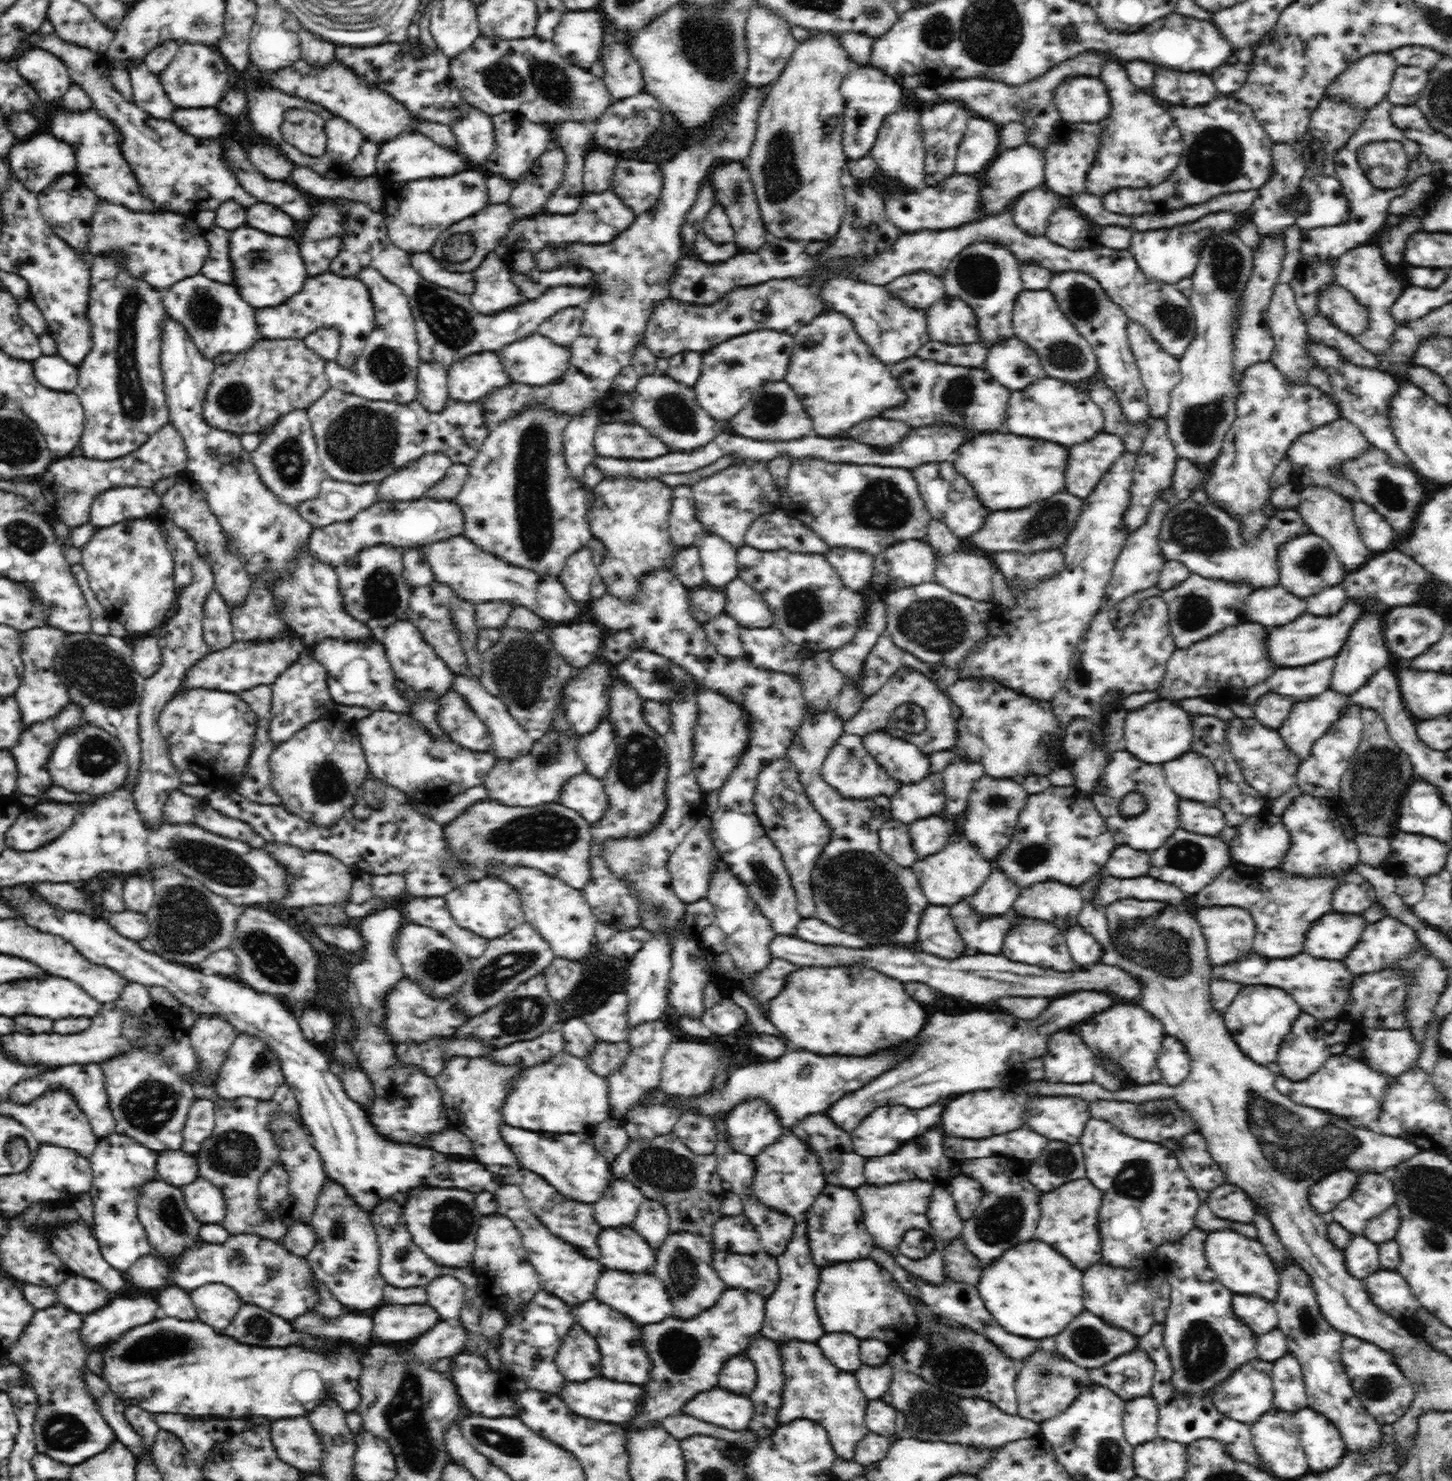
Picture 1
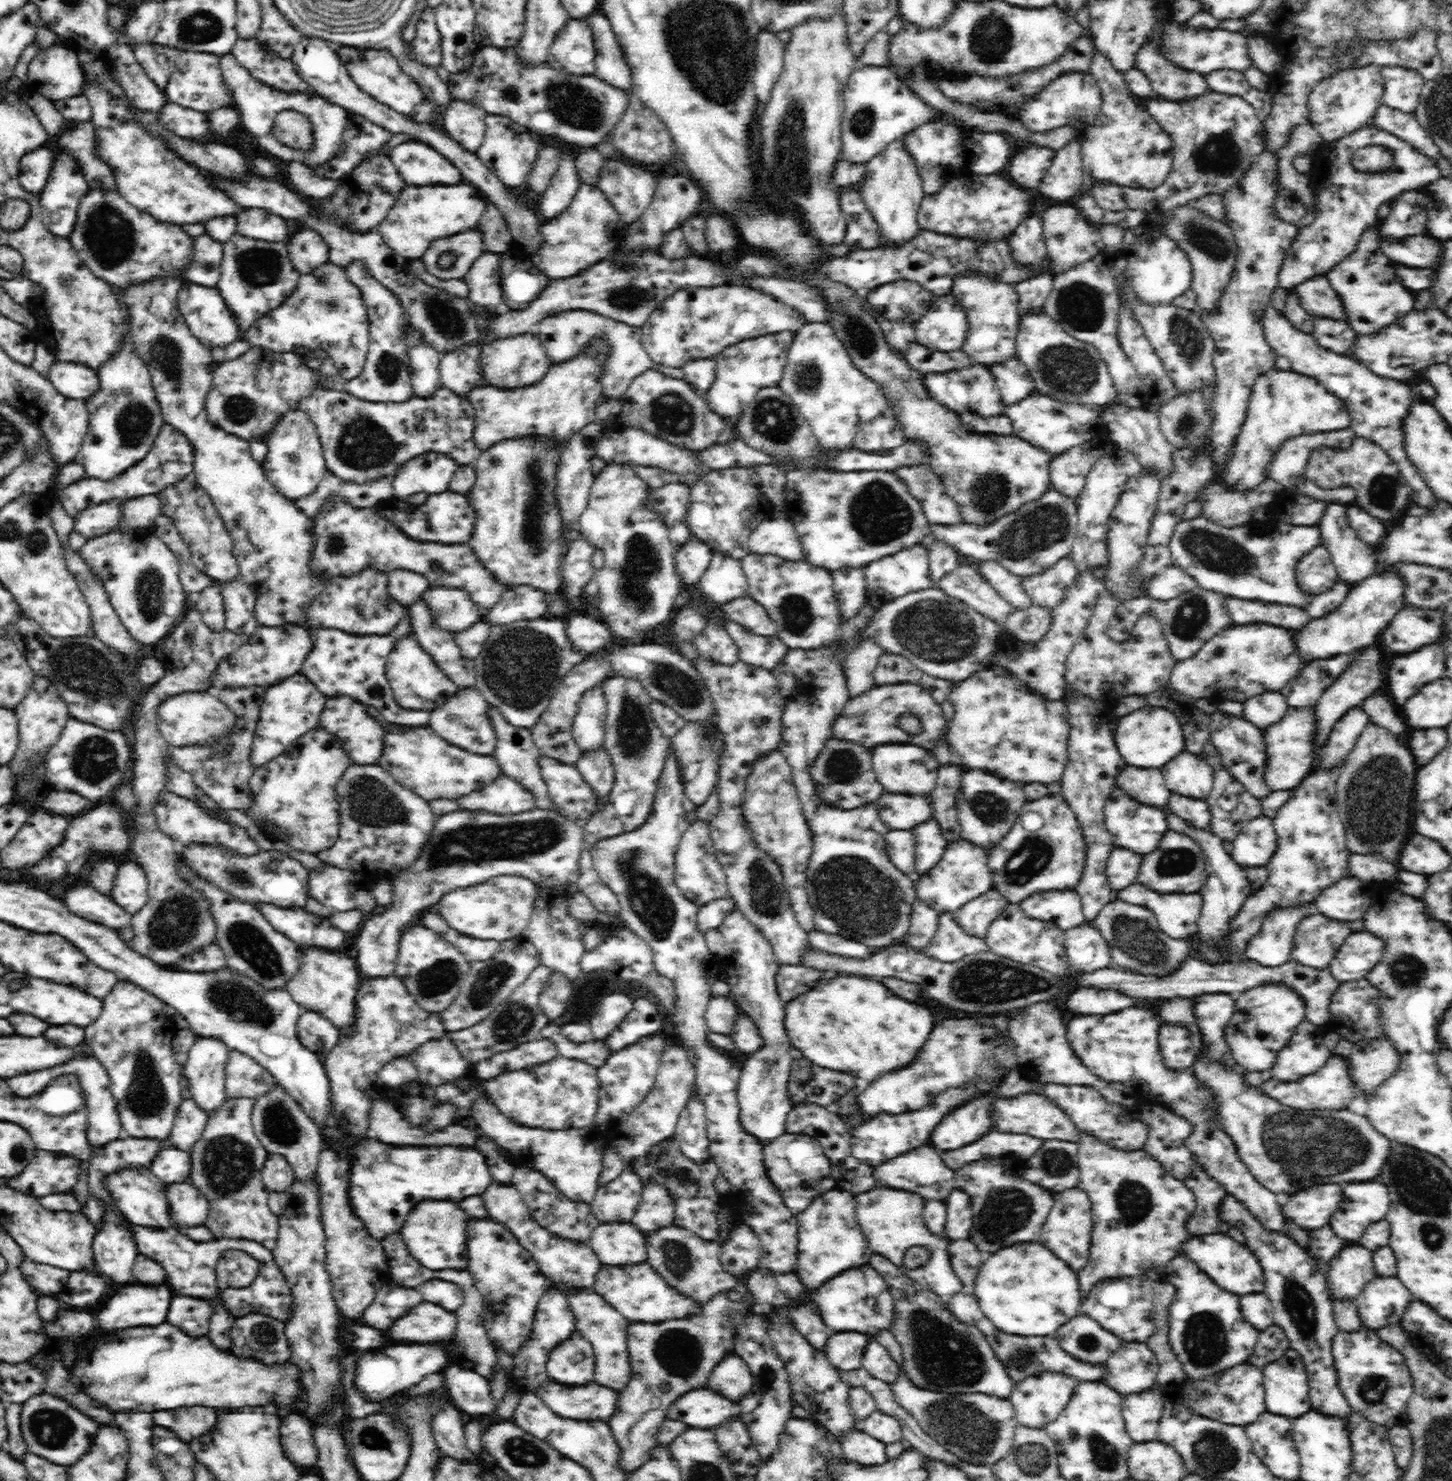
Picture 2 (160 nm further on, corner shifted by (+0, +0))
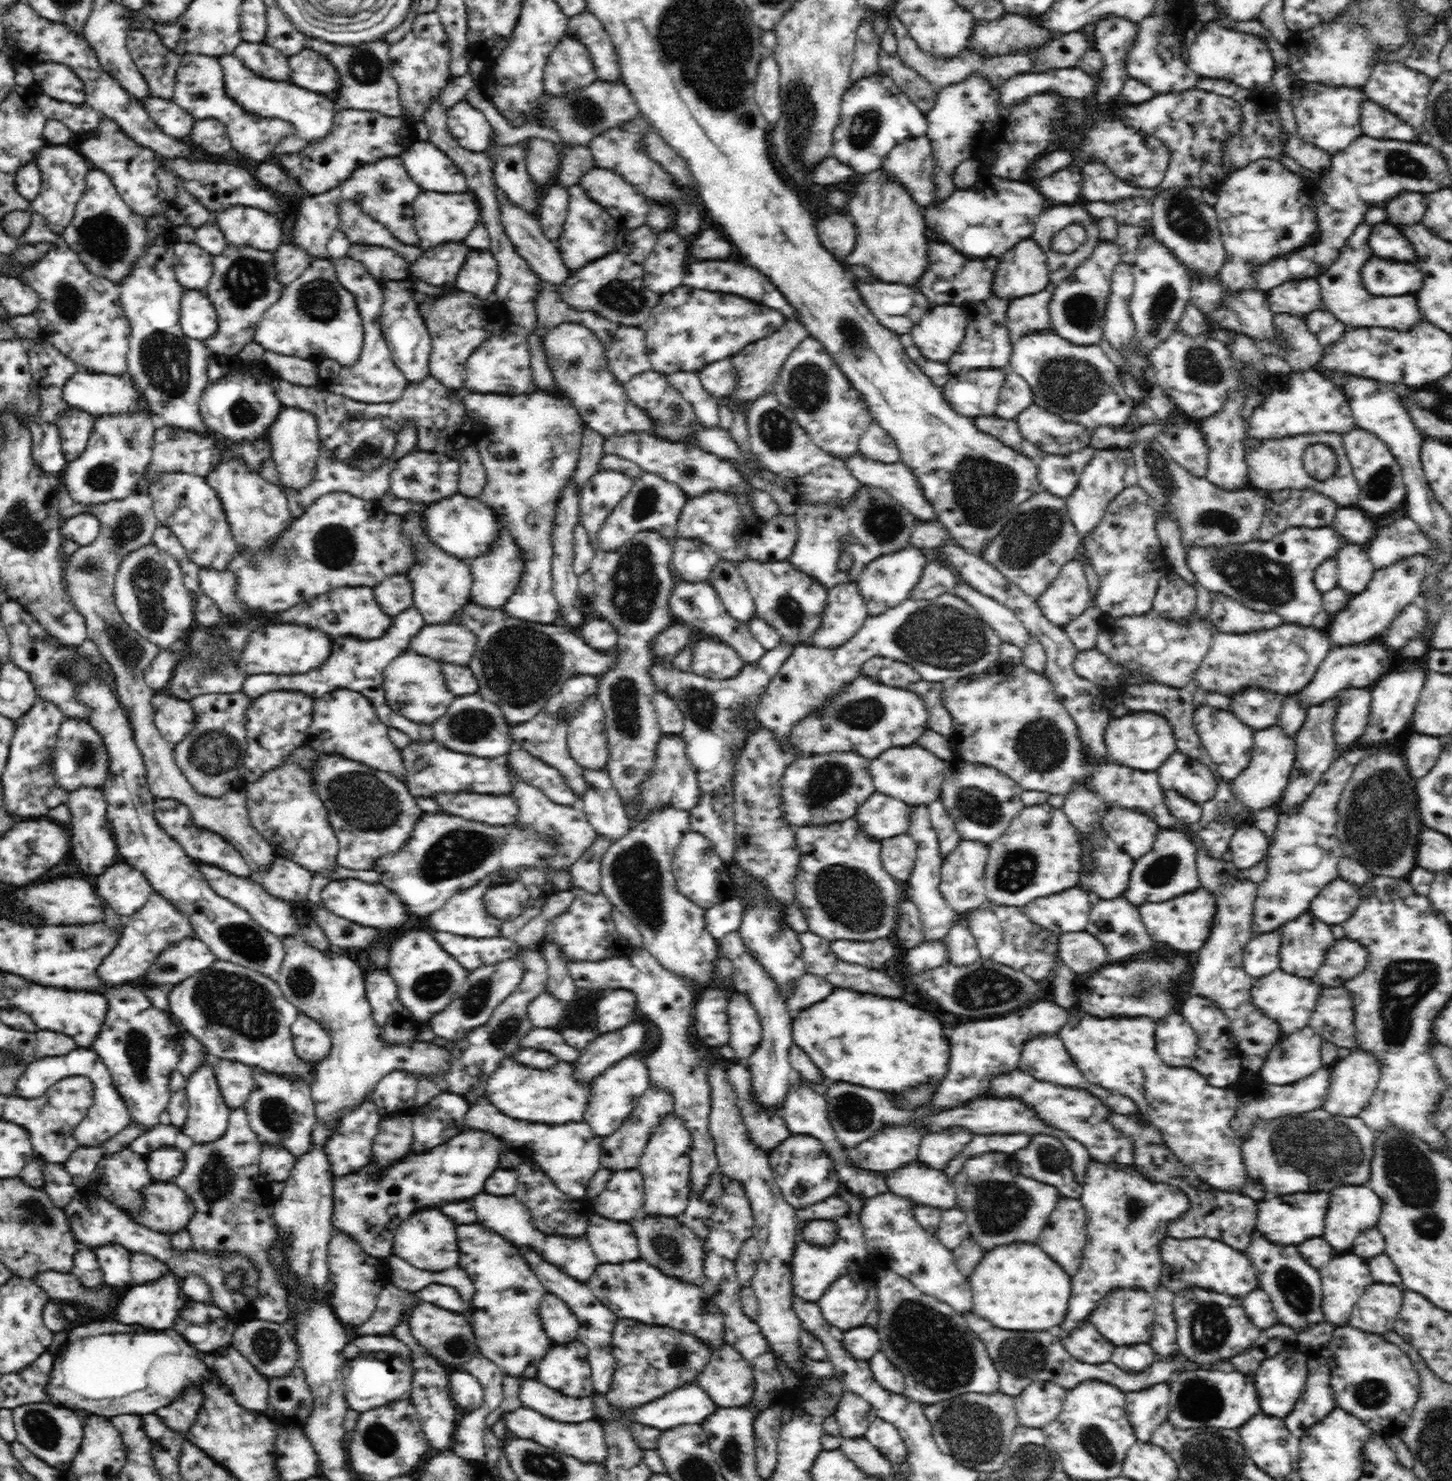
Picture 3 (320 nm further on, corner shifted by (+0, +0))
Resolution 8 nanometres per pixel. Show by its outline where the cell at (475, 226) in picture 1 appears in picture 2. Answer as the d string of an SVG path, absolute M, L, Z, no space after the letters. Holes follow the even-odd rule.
M476 229L435 240L424 252L421 261L428 273L441 279L462 279L478 256L484 253L482 235ZM452 255L451 263L440 262L441 256Z

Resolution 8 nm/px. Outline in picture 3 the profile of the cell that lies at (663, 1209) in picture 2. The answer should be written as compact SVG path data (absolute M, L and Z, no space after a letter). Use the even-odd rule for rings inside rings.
M674 1111L664 1114L660 1120L651 1138L648 1138L637 1166L642 1173L645 1190L640 1213L649 1217L677 1217L688 1206L691 1192L691 1161L688 1153L691 1149L691 1134Z

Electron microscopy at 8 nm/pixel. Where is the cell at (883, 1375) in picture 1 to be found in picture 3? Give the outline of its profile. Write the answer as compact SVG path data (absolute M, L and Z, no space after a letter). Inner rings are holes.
M848 1391L844 1392L844 1398L838 1404L834 1415L842 1439L864 1437L870 1423L877 1419L870 1405L860 1396Z

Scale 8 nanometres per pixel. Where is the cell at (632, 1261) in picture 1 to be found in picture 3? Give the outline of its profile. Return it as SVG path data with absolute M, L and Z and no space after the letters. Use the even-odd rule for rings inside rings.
M593 1212L588 1219L585 1238L588 1238L598 1260L616 1264L640 1258L636 1235L625 1221L604 1218Z

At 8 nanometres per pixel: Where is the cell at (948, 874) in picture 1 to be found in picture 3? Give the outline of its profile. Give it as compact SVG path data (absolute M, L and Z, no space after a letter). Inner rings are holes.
M961 840L958 847L943 858L941 867L941 883L939 889L957 915L967 914L979 908L987 900L985 888L985 868L989 858L989 844L975 841Z

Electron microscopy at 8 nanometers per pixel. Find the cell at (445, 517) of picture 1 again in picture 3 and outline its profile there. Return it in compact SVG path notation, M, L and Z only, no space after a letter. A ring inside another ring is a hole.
M452 495L427 506L423 512L425 530L431 541L444 552L465 562L480 557L480 554L486 554L496 544L496 538L499 538L502 530L496 514L476 497Z

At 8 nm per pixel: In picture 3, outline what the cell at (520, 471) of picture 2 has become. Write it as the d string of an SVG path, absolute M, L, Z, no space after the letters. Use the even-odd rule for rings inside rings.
M502 525L501 528L500 536L496 538L496 544L486 554L480 554L480 557L468 561L472 573L472 586L468 602L492 610L502 610L502 606L514 594L520 576L522 576L522 570L524 570L524 557L522 557L518 543L512 539L506 526Z

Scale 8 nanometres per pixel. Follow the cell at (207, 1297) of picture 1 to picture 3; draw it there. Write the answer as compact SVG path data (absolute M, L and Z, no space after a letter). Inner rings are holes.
M232 1347L219 1350L214 1353L216 1360L213 1360L217 1368L220 1368L220 1378L226 1382L226 1387L232 1394L233 1398L236 1398L236 1402L240 1402L240 1406L244 1406L244 1409L252 1411L252 1413L258 1413L260 1415L267 1416L267 1408L269 1404L269 1379L260 1372L256 1371L250 1362L238 1350Z

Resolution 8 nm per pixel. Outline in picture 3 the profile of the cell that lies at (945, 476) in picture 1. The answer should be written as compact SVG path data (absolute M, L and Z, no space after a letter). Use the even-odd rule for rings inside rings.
M859 450L852 454L851 457L843 457L844 465L848 466L852 476L866 487L878 487L886 491L887 494L903 508L906 508L914 515L918 521L936 521L936 511L920 487L920 482L916 479L916 474L912 473L908 465L902 461L895 463L885 463L870 460L866 458Z

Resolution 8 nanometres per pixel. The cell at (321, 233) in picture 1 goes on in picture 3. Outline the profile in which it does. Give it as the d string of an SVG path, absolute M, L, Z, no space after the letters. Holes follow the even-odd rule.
M283 244L274 251L274 267L276 267L276 281L286 286L297 279L310 266L312 257L308 251L296 245Z

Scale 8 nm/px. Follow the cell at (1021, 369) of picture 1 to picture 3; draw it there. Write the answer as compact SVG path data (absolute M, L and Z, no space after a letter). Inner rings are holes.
M1009 372L1000 390L995 415L1004 420L1016 421L1017 416L1030 404L1034 404L1031 387L1018 374Z

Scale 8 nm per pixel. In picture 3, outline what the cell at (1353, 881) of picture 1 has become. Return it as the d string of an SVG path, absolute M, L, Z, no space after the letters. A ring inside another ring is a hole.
M1332 880L1310 904L1308 913L1329 924L1348 921L1361 904L1359 886L1346 880Z

